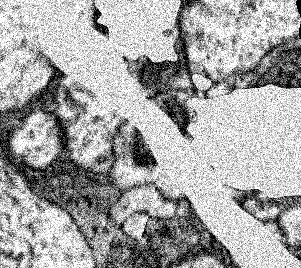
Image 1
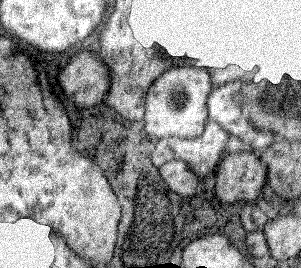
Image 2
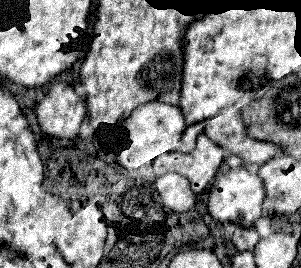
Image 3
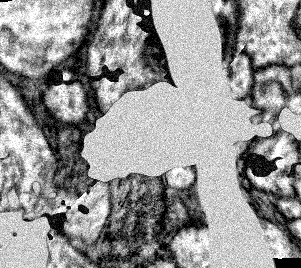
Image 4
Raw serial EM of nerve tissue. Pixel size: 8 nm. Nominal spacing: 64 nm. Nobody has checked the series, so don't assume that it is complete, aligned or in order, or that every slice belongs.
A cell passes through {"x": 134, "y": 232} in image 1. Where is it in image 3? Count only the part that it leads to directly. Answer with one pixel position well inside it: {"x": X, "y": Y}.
{"x": 177, "y": 196}

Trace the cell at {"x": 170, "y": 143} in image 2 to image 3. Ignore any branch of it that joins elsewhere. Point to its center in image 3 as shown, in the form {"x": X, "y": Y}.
{"x": 199, "y": 168}

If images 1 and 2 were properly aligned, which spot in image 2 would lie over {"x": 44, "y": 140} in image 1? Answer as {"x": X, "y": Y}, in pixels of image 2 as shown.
{"x": 85, "y": 82}

